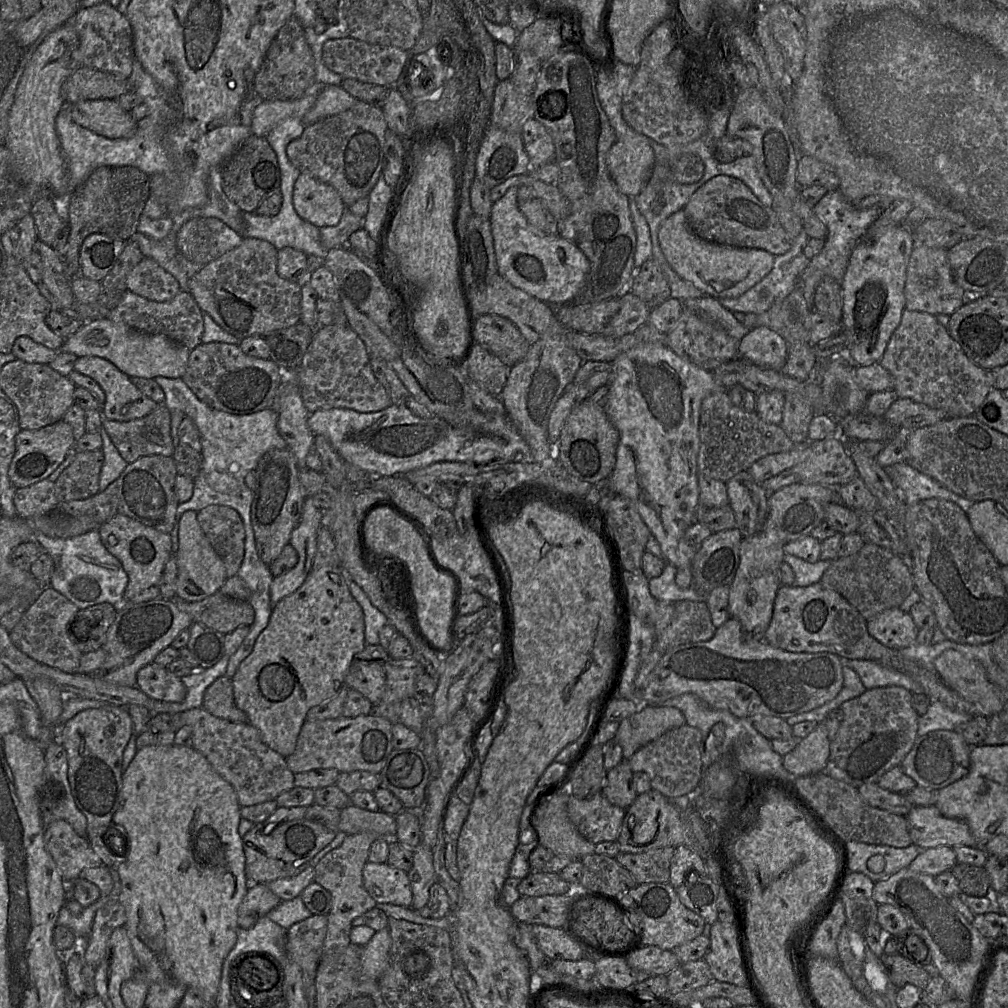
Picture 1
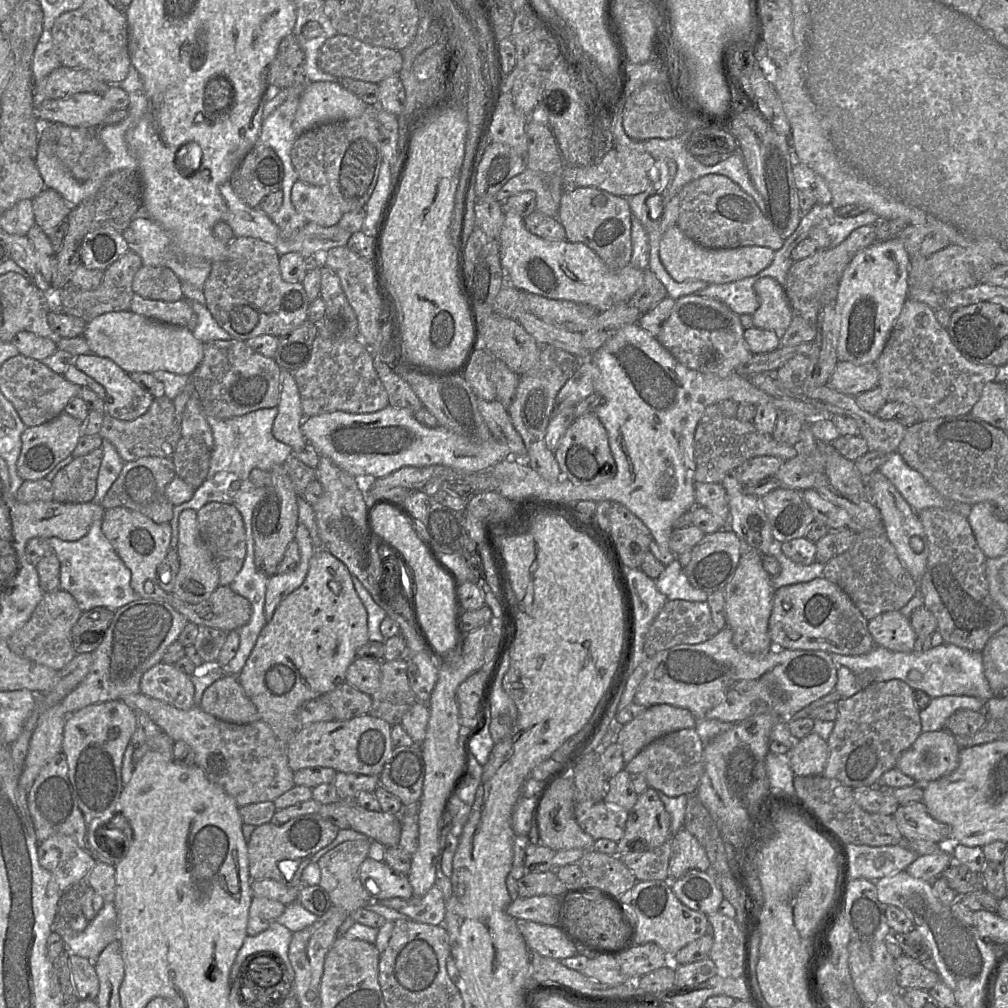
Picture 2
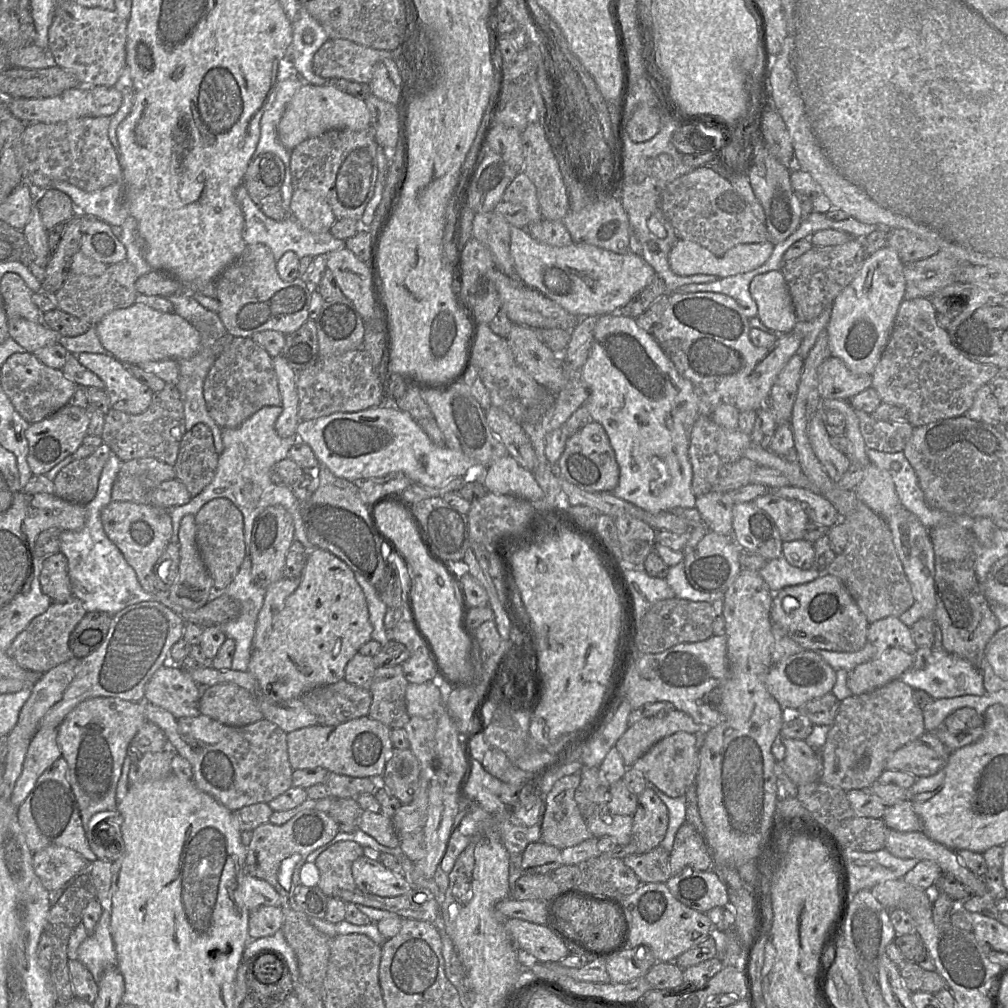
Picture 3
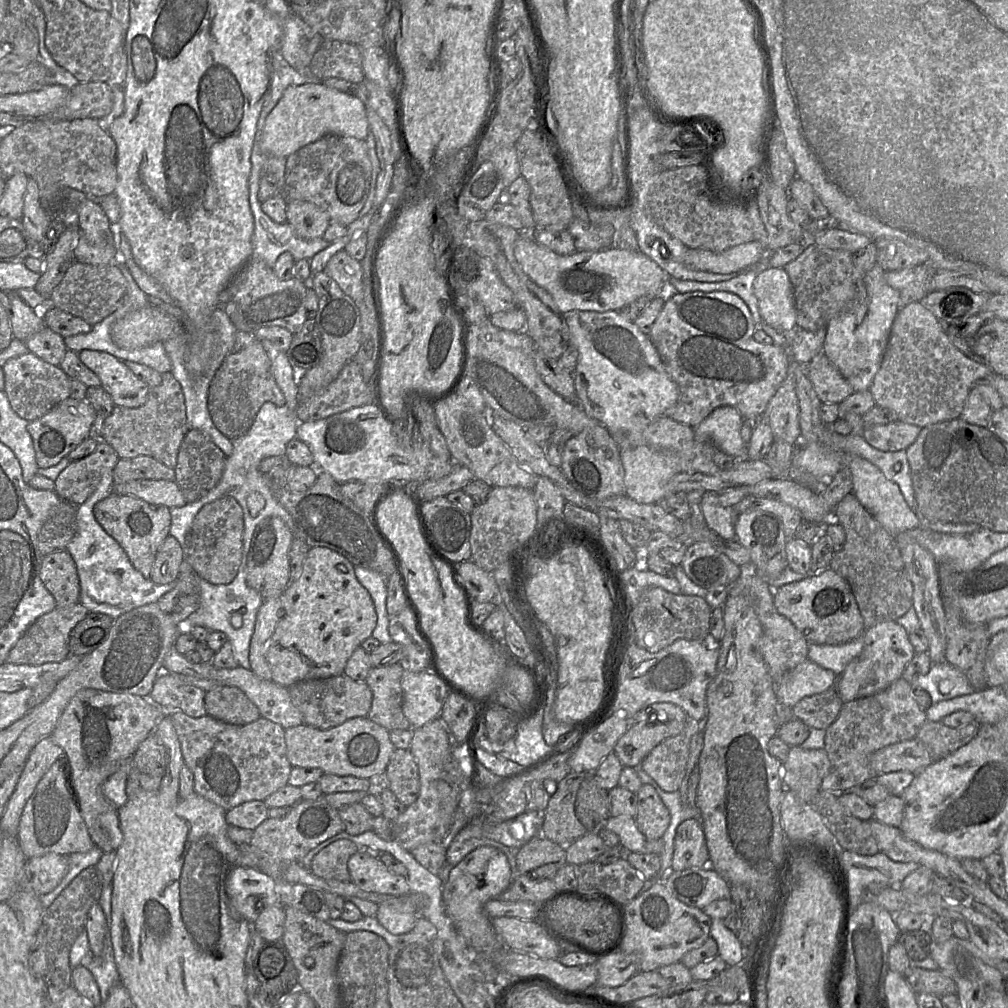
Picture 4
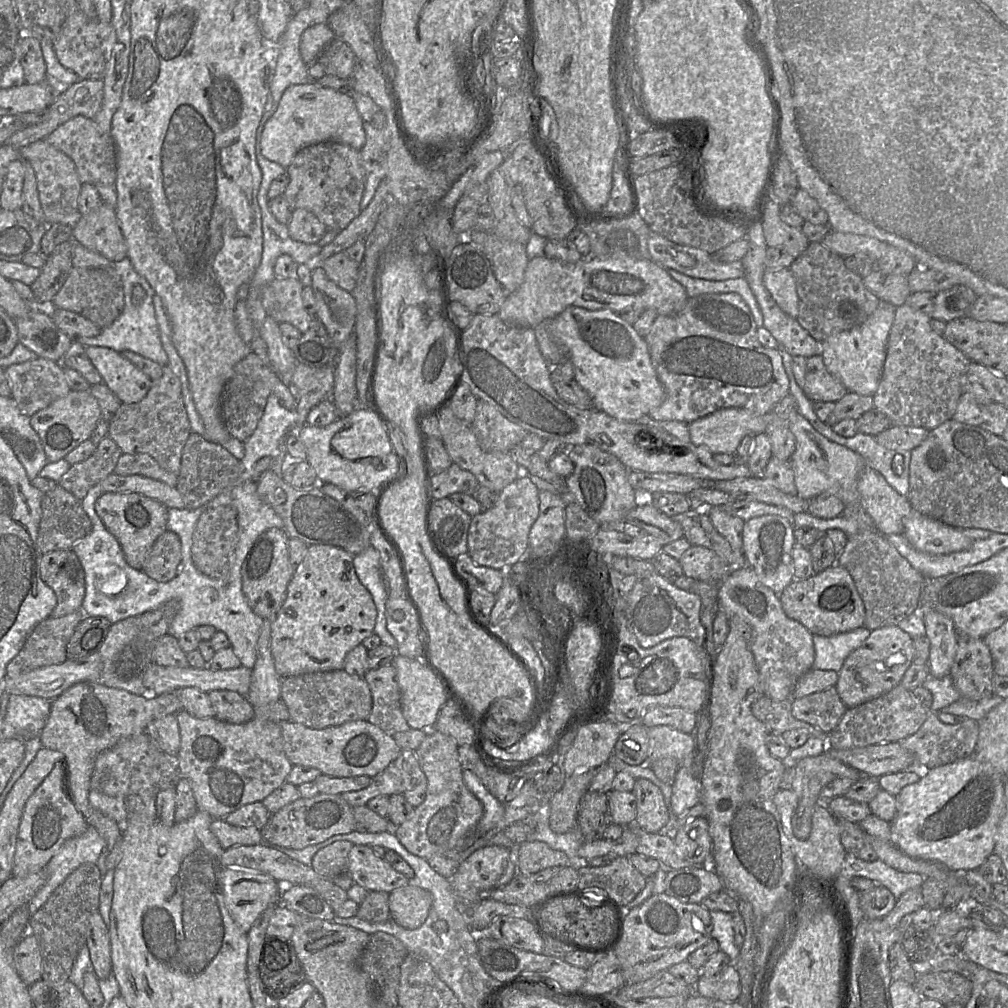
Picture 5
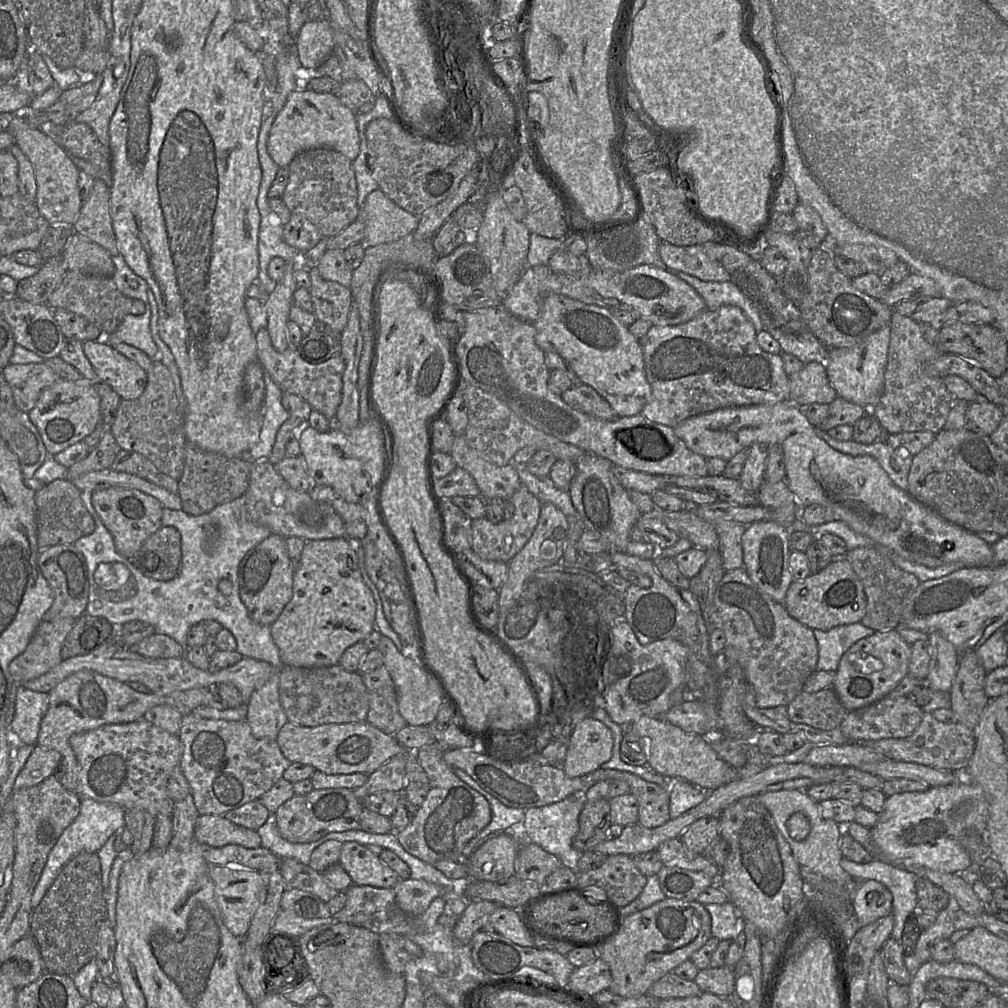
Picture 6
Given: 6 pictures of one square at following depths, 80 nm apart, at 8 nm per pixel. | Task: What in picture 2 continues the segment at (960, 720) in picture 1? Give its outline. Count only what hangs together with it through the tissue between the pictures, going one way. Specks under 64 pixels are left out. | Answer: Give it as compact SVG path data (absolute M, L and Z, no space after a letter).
M946 695L932 698L929 705L920 711L921 730L930 732L944 729L946 721L956 711L984 711L985 707L986 701L972 696Z

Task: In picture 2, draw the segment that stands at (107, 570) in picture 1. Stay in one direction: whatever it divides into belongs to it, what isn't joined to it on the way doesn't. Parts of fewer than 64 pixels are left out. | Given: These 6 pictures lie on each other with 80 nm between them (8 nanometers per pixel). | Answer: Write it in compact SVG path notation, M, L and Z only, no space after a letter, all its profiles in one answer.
M95 520L88 533L76 541L48 539L51 551L60 562L60 589L71 594L82 612L95 607L116 611L139 599L130 586L130 570L103 535L101 526L102 520Z

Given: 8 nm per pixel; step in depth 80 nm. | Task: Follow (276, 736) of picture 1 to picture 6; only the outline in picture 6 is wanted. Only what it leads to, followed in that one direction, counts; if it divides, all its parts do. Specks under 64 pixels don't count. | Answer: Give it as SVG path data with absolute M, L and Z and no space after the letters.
M347 537L306 541L292 589L291 600L270 626L284 666L338 665L347 648L363 641L375 629L376 603L363 581L356 543Z

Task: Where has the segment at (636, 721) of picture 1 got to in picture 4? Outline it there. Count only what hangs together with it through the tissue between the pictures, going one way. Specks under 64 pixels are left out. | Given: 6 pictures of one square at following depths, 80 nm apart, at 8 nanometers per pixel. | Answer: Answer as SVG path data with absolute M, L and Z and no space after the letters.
M689 719L688 722L663 724L638 723L618 739L613 751L623 767L640 767L642 760L654 747L683 732L689 732Z

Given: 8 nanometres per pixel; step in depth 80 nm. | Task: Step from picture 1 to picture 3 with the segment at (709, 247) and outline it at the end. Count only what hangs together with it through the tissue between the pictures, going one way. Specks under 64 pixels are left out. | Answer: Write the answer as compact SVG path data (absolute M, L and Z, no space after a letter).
M678 239L669 252L668 260L672 271L680 276L707 274L726 278L760 267L771 256L773 247L774 245L771 242L739 244L726 251L722 256L716 256L698 243Z

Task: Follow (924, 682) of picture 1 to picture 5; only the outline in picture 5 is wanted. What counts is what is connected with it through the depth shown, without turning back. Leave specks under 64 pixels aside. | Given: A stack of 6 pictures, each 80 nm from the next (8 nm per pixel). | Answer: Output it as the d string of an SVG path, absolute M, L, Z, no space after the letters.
M834 564L803 580L794 579L779 594L784 613L809 630L812 635L832 636L864 627L865 609L849 572Z

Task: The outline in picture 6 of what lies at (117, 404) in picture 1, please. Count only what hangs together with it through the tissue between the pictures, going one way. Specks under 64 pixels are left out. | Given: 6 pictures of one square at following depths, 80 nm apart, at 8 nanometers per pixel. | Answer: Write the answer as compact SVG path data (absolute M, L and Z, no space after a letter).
M83 342L83 350L98 380L108 384L123 400L138 399L148 384L147 371L107 342Z

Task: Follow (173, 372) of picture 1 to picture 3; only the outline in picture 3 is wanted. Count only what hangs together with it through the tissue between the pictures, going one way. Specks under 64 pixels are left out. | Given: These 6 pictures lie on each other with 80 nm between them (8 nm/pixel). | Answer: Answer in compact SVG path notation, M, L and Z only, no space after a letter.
M140 302L108 313L96 329L104 348L125 364L186 360L198 352L201 344L200 334L190 322L176 313L163 313Z

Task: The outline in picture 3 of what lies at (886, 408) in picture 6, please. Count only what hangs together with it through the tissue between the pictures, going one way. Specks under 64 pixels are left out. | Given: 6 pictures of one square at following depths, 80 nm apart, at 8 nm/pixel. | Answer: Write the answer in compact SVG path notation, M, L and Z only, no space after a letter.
M915 298L915 299L904 299L898 309L894 325L890 334L888 343L881 355L881 358L876 365L872 374L872 385L877 394L879 395L882 403L892 404L905 410L908 422L915 428L921 425L936 422L938 420L944 420L948 418L954 418L964 415L973 405L974 397L977 390L992 382L995 378L1000 375L1001 370L992 364L984 364L979 362L973 362L965 357L951 342L947 330L941 328L936 320L936 310L928 298Z

